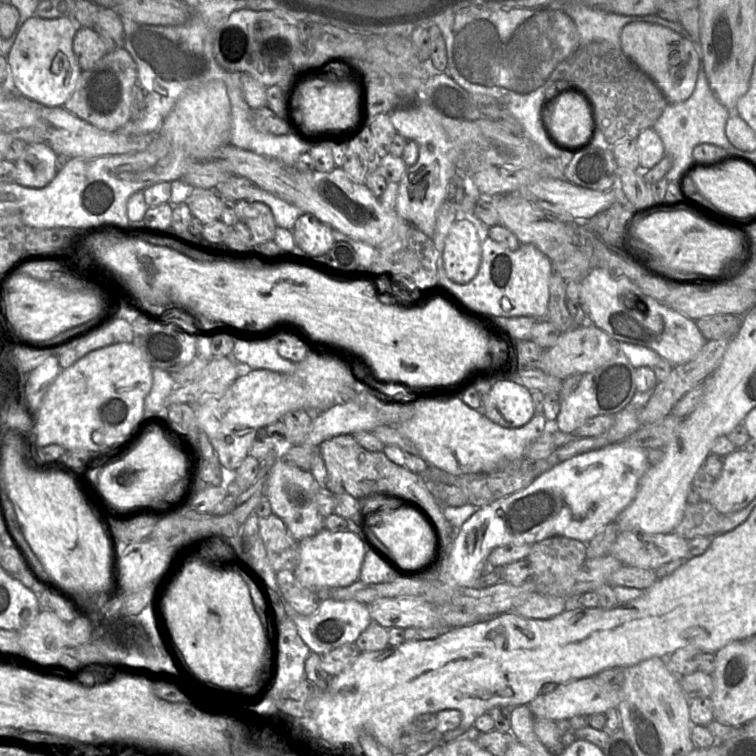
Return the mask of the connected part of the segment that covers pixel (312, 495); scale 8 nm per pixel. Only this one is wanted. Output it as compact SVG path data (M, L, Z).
M277 460L270 469L266 482L266 498L272 512L283 520L292 536L301 541L319 533L325 528L325 517L319 512L316 494L320 486L309 470Z

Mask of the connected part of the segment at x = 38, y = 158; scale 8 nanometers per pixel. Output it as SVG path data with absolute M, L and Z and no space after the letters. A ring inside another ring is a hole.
M47 143L28 144L24 154L15 161L15 182L28 188L43 188L57 174L57 155Z

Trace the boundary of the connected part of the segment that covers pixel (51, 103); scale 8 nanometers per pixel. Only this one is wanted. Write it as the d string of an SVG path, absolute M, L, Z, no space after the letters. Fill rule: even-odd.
M33 16L25 21L6 57L17 92L47 107L63 107L78 86L82 73L73 51L78 28L71 17L45 19Z

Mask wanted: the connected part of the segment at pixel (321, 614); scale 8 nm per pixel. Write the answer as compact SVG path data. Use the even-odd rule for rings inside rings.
M324 597L318 609L310 616L299 615L286 601L284 601L284 609L311 652L319 655L324 655L342 645L355 643L361 633L372 623L368 606L354 600L341 601Z

